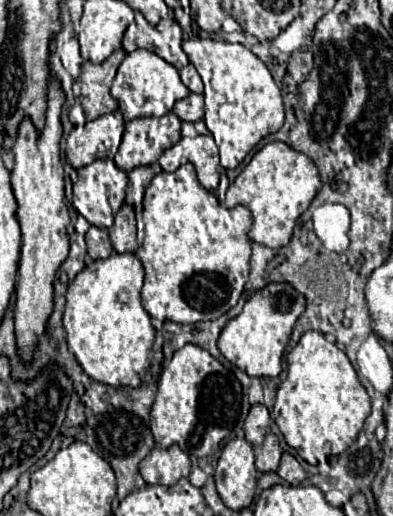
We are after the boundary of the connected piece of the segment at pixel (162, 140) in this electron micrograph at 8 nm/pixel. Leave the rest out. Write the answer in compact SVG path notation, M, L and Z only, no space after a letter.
M167 112L165 116L149 116L149 118L135 118L125 124L123 140L119 152L115 154L115 164L131 172L137 166L153 164L159 156L171 148L181 138L181 120Z

